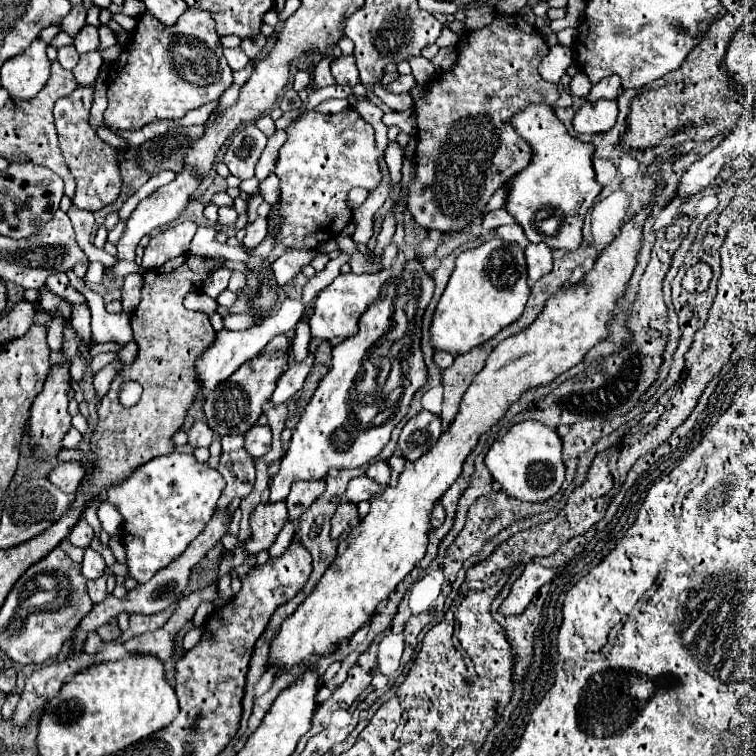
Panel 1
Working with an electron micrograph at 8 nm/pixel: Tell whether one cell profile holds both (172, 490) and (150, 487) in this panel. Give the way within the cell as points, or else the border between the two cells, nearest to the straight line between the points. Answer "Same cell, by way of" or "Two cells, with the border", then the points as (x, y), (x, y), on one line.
Same cell, by way of (162, 487)

